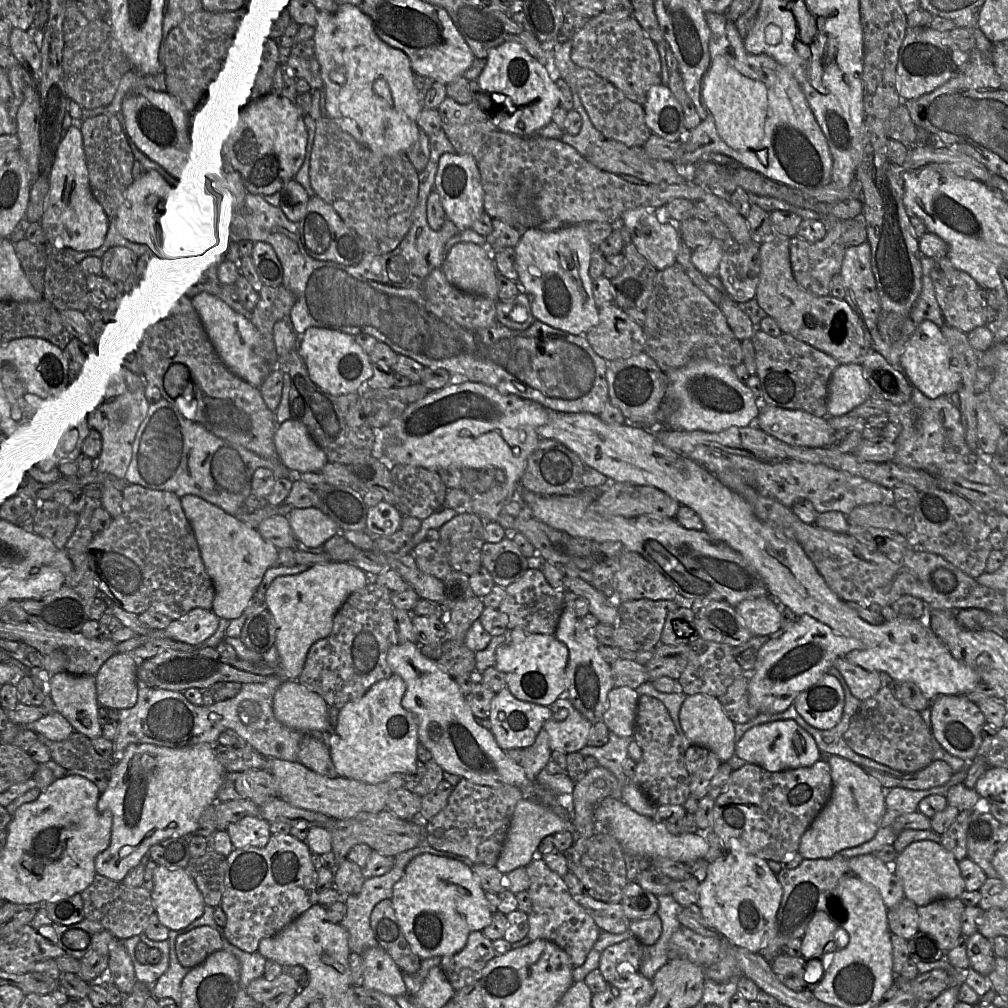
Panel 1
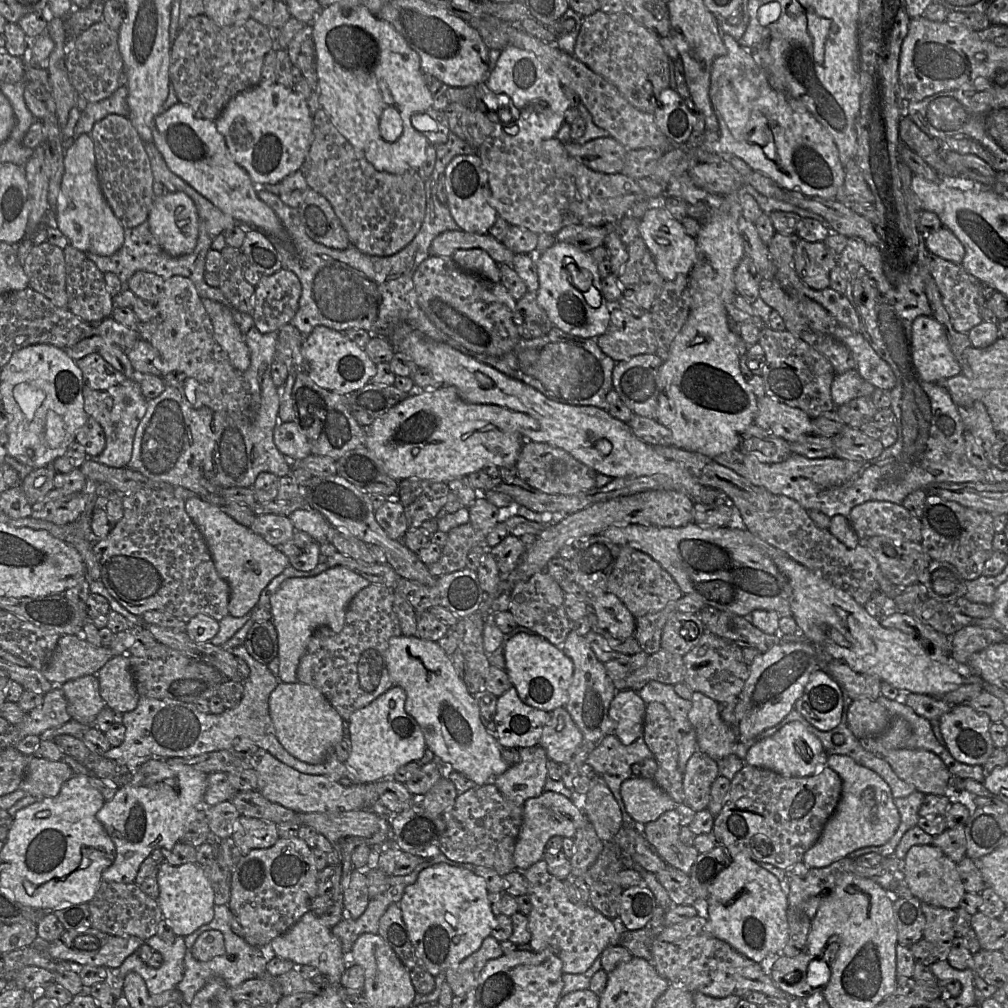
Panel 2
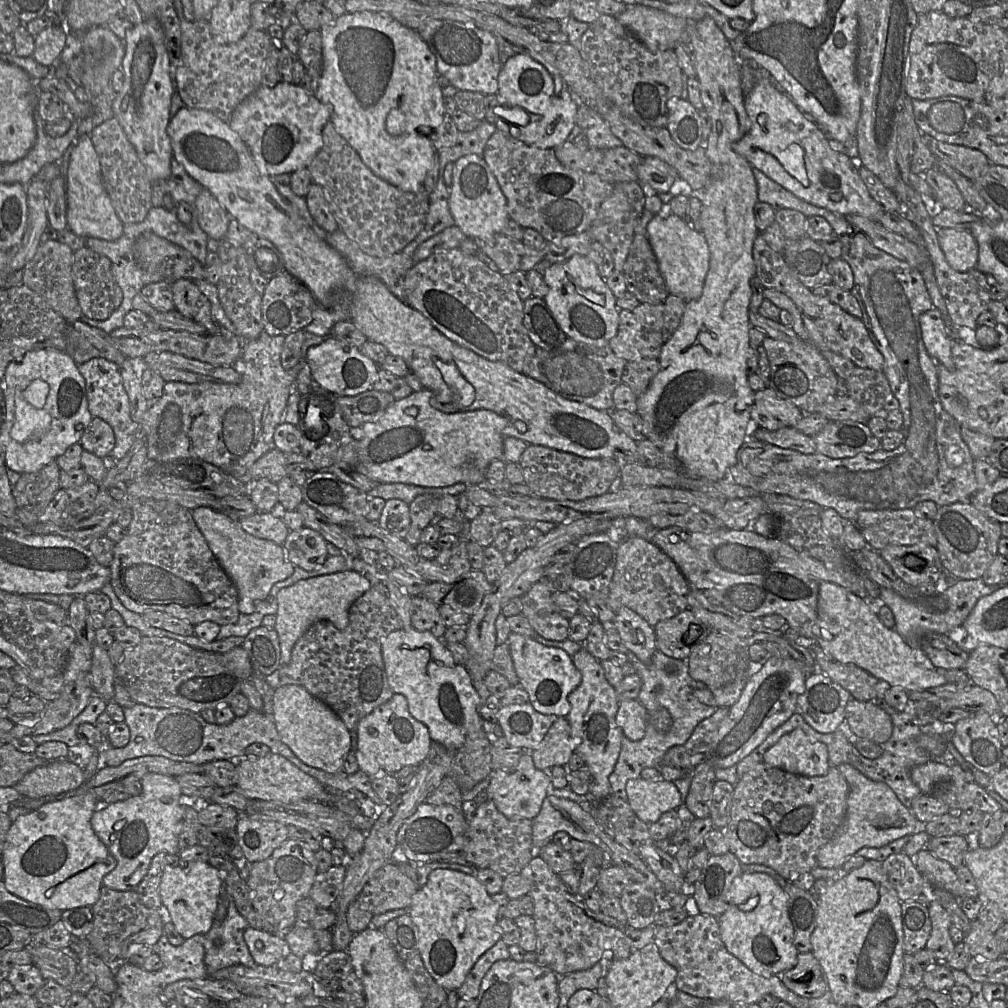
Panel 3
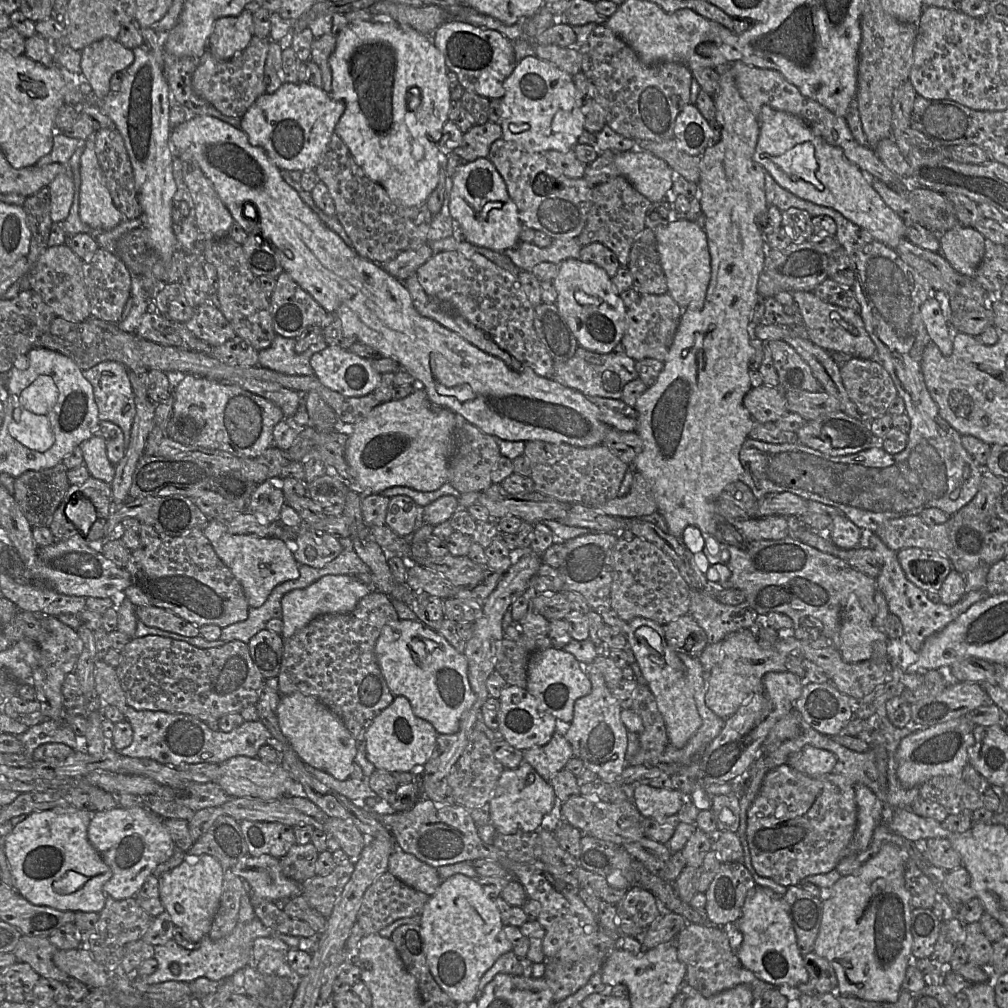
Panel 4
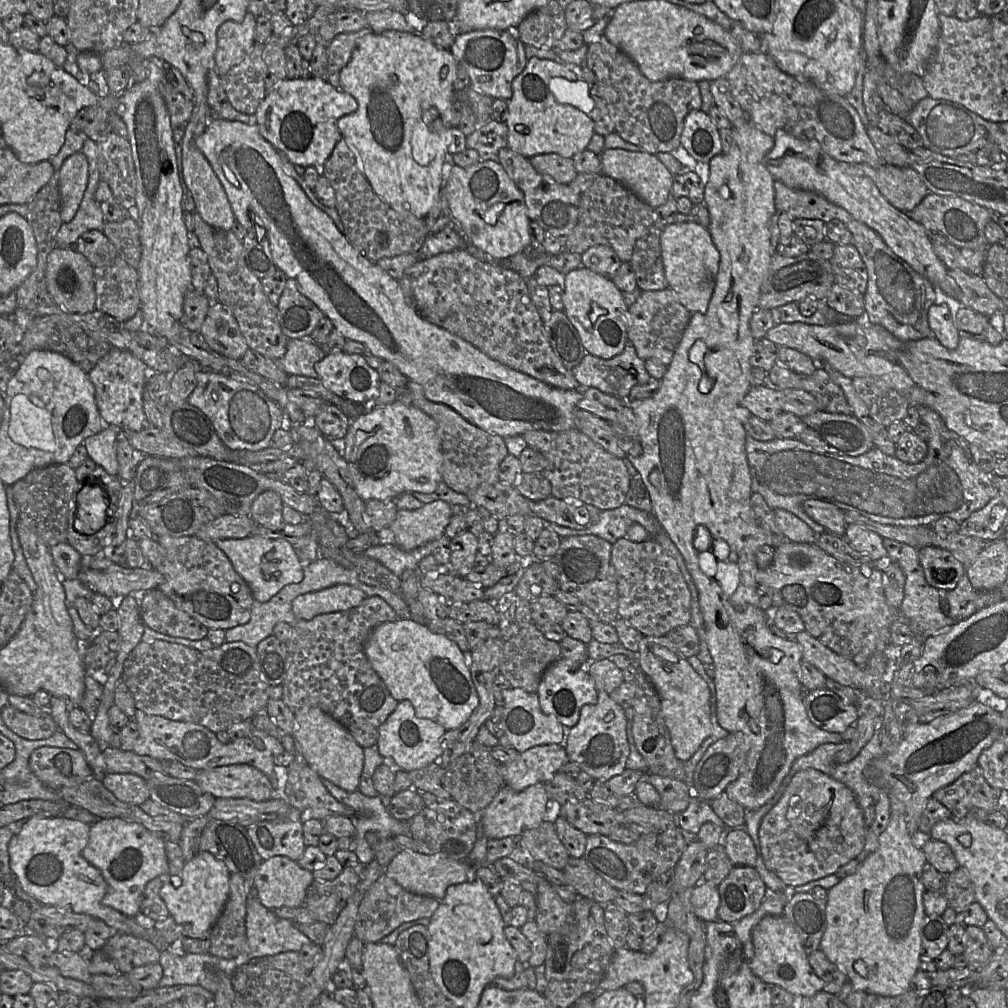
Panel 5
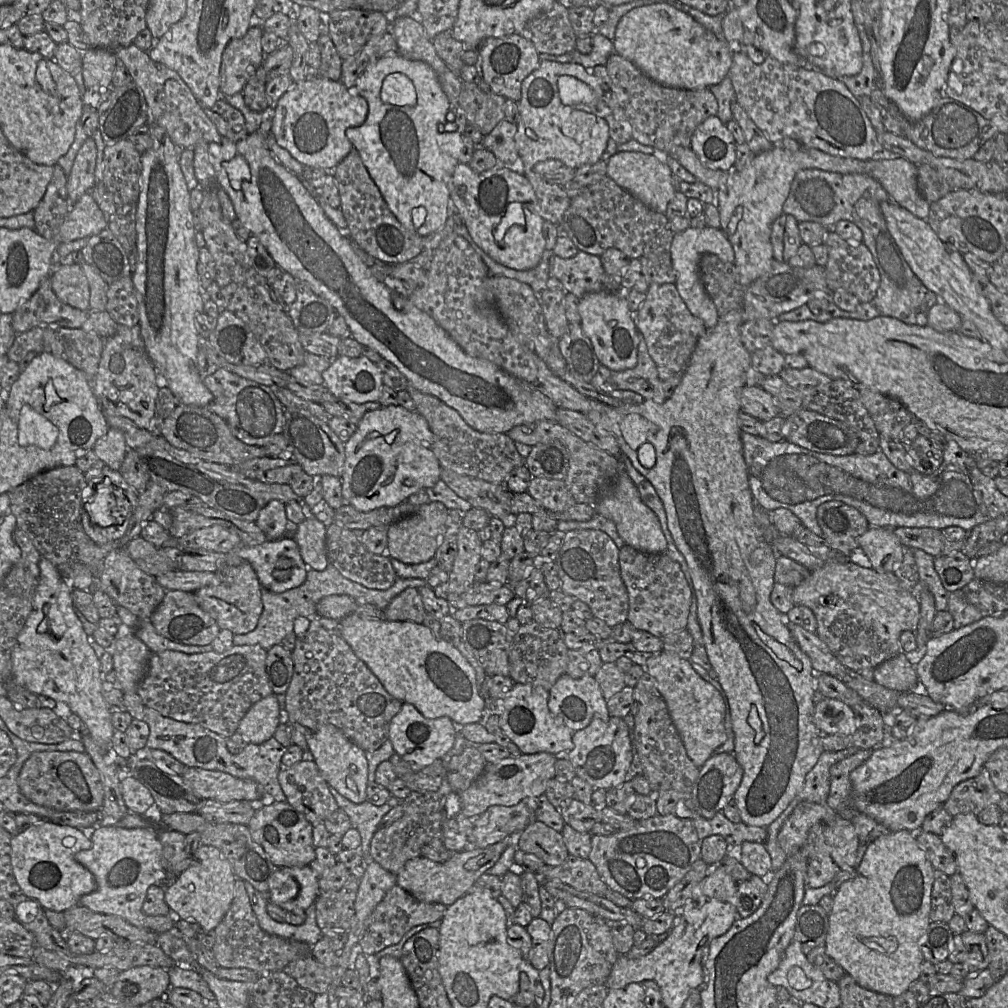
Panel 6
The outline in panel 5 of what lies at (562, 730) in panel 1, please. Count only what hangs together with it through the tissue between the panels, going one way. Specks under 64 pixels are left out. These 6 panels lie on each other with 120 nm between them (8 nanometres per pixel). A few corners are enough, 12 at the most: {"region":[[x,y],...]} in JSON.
{"region":[[560,744],[534,746],[503,765],[515,791],[546,783],[569,762]]}

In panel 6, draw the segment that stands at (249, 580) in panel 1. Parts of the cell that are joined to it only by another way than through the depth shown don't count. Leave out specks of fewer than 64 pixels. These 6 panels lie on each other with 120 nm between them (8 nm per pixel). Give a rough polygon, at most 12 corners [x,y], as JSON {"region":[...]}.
{"region":[[289,535],[232,551],[261,586],[285,592],[302,585],[308,566]]}

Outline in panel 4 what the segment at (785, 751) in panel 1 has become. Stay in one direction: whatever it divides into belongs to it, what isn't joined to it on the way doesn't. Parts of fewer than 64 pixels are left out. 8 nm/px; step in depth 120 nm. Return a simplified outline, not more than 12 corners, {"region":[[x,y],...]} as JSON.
{"region":[[805,746],[786,764],[806,775],[832,773],[836,756]]}

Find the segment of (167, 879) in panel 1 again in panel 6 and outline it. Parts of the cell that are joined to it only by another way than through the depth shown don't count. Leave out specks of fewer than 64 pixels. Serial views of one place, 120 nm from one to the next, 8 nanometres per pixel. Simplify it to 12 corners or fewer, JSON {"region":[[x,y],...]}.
{"region":[[218,848],[164,885],[176,917],[214,930],[236,878]]}

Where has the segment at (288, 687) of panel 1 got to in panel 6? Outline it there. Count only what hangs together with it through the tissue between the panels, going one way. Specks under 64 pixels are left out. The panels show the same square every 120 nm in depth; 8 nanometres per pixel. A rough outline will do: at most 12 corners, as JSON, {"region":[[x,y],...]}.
{"region":[[326,724],[308,738],[326,782],[354,803],[367,800],[365,751]]}

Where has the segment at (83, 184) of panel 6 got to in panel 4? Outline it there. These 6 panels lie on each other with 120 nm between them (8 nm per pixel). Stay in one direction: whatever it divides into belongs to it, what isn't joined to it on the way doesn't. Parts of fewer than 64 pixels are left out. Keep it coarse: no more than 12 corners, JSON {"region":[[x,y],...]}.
{"region":[[72,172],[48,185],[53,223],[64,221],[74,198]]}

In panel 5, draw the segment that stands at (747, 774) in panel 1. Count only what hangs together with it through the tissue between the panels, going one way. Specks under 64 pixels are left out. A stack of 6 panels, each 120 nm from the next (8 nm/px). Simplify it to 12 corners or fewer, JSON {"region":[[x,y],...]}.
{"region":[[809,768],[762,819],[766,868],[797,887],[865,843],[855,795]]}

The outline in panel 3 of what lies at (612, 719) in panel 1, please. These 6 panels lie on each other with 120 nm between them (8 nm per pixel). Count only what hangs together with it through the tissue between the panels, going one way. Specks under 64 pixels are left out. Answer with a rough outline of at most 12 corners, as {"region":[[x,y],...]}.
{"region":[[638,699],[619,703],[615,721],[626,738],[646,733],[648,712]]}

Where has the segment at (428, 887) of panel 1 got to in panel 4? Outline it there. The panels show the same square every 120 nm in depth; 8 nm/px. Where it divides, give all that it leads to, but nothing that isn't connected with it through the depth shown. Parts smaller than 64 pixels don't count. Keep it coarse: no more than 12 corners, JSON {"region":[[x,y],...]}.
{"region":[[463,874],[421,913],[431,975],[456,1003],[512,951],[500,912]]}

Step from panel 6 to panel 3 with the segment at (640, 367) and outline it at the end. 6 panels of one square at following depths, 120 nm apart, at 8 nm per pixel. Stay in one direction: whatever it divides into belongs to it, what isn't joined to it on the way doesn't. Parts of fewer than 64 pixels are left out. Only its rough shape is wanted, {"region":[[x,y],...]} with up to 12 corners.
{"region":[[567,338],[523,373],[601,411],[628,363]]}

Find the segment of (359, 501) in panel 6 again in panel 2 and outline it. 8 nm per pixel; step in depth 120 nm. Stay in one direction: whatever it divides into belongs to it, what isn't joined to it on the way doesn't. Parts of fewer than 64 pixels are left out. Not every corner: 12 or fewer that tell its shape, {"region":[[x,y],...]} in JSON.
{"region":[[415,390],[366,447],[390,478],[515,466],[526,413]]}

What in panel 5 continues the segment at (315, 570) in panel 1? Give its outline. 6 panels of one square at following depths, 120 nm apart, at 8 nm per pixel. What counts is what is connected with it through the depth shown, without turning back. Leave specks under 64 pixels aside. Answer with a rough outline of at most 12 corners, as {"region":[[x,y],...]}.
{"region":[[336,584],[297,596],[298,620],[350,610],[366,597]]}

